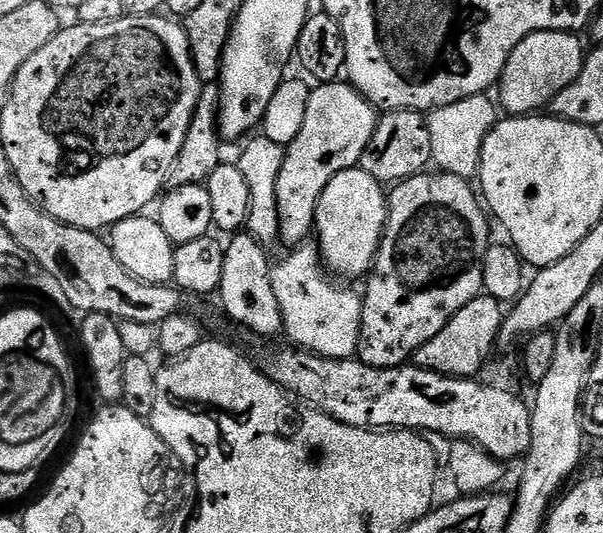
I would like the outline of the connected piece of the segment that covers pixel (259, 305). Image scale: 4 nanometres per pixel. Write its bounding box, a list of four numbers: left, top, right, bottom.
[216,232,283,338]

